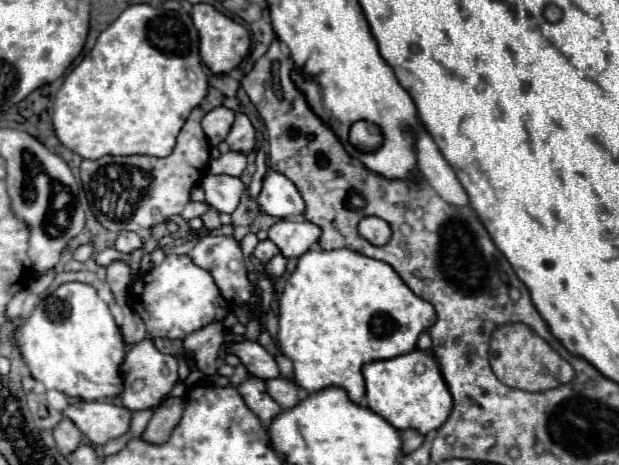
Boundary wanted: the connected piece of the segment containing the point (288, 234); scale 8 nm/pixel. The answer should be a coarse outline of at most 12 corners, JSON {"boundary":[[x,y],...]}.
{"boundary":[[280,220],[268,238],[300,258],[320,238],[312,222]]}

